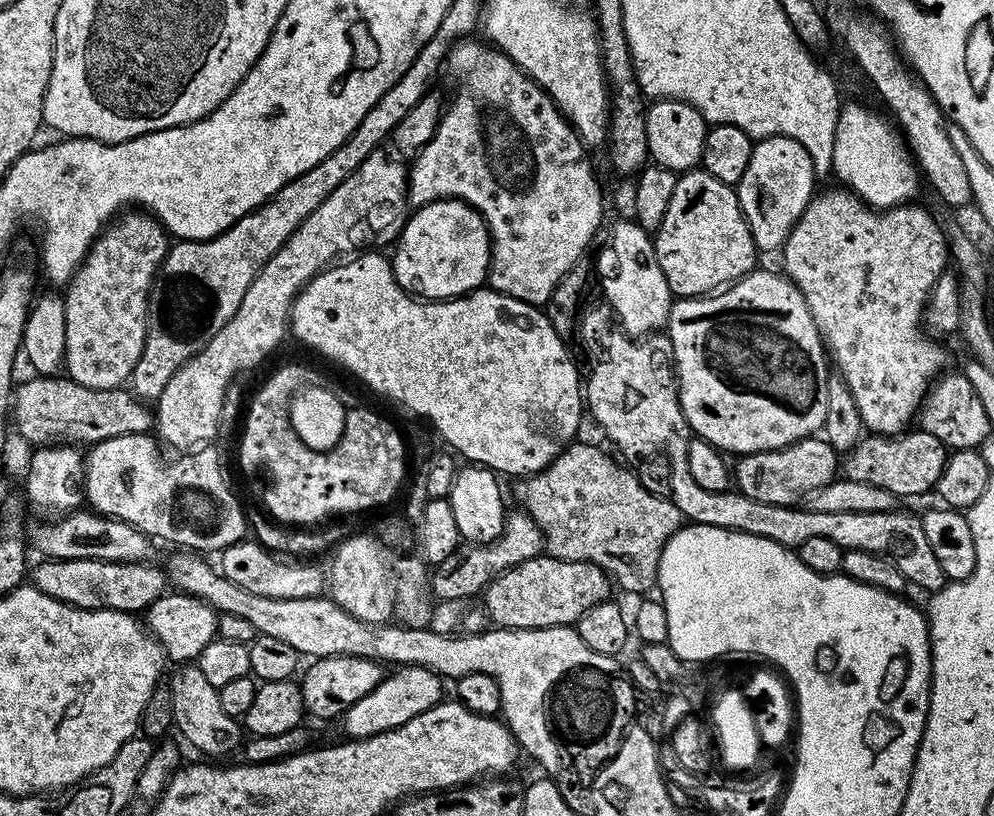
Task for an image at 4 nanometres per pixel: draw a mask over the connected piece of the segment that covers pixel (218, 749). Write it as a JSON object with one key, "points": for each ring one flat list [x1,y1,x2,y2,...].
{"points":[[188,662,177,667,173,676,170,676,172,693,174,694,174,728,178,733,184,735,183,743,197,748,201,757,216,758,212,756,231,757,232,752,242,744,241,721,230,718,226,710,222,710,222,698,220,689,210,686,210,681,202,675,199,663]]}

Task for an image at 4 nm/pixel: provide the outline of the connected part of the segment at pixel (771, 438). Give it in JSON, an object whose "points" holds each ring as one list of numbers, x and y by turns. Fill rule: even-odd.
{"points":[[753,270,750,275,727,285,715,294,677,299,670,310,666,325,666,333,668,332,669,338,672,339,672,356,676,359,676,376,680,379,680,384,678,383,680,409,684,411,688,427,699,439,713,444,724,454,729,454,728,452,747,454,785,448,787,444,815,437,823,429,826,418,826,382,830,375,830,360,826,355,824,341,820,339,818,330,814,326,814,318,810,318,810,310,802,294,787,276,779,271,776,271,777,273,760,271]]}

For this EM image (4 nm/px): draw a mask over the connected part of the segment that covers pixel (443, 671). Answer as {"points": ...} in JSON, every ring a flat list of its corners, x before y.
{"points":[[188,550,177,551,177,556,173,558,172,565,167,565,166,576,170,581,171,587,178,592,185,592,187,596,197,596,207,602,211,608,215,608,217,613,220,614,238,614,241,618,246,618,252,626,254,626,256,632,261,636,269,636,270,638,278,638,281,642,286,642,290,646,294,646,294,650,299,652,301,657,304,658,319,658,321,656,361,656,367,660,374,660,377,662,383,662,385,665,392,664,391,666,411,666,414,668,429,668,430,671,435,672,438,676,450,680,457,680,465,677,470,673,482,673,489,674,498,682,499,694,500,694,500,714,503,718,508,729,510,729,513,737,516,738,517,745,534,760,538,762,539,769,543,772,548,768,556,768,555,760,556,756,552,756,552,738,548,736,548,728,544,728,544,712,540,712,540,700,544,700,544,692,547,691,548,684,552,678,552,672,560,672,560,668,564,668,564,660,600,660,596,651,590,650,586,642,583,642,581,635,576,632,575,627,571,625,564,625,562,627,544,627,544,628,488,628,479,634,459,634,459,635,441,635,434,633,429,627,427,628,409,628,399,622,389,622,387,624,367,624,362,622,358,618,354,618,354,614,350,614,346,610,342,610,342,606,338,606,330,598,325,598,323,595,311,596,310,598,266,598,262,594,250,594,250,590,242,590,242,586,234,586,234,582,230,582,230,578,226,578,223,572,212,568,207,564,205,557,200,554,193,554]]}

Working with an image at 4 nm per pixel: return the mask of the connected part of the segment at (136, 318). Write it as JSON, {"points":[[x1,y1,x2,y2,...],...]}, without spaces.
{"points":[[128,210,123,213,115,222,109,223,104,231,96,237,96,241,92,243,92,250,85,256,79,268,72,274,70,283,67,285,66,291,63,293,65,304,66,318,66,344,63,367,68,370,66,372,67,379,78,382,87,388,94,390,110,390,111,388,119,388,129,383,134,366,138,362,138,358,142,358,142,352,146,346,148,338,148,305,152,290,156,282,156,277,160,271,160,266,163,264,166,254,170,247,170,236,163,224,156,219,155,216,143,210]]}

